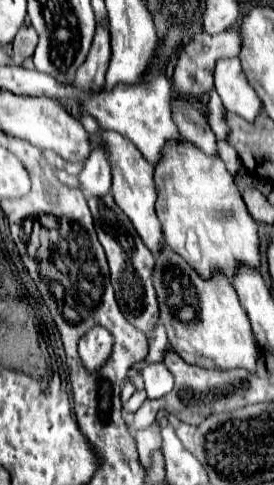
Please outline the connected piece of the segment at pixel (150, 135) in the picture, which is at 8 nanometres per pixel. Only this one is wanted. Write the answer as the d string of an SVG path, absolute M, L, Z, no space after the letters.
M162 74L152 76L148 82L134 88L114 88L112 92L102 90L102 96L98 96L98 100L90 100L90 104L86 104L86 114L92 114L102 130L114 130L132 140L148 162L158 164L168 142L184 142L168 112L168 100L170 80Z

